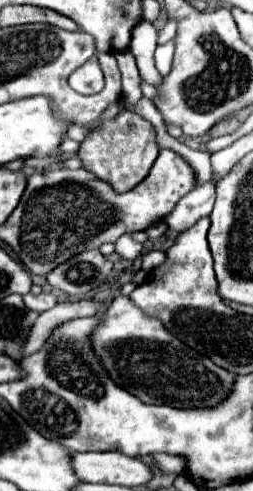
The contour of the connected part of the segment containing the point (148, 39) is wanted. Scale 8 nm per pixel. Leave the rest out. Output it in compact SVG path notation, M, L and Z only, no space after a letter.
M141 20L133 30L129 50L133 52L133 56L137 60L137 68L139 68L141 78L145 82L153 84L153 86L157 86L159 80L161 80L161 76L159 76L159 72L155 70L155 64L153 64L155 48L157 48L157 30L151 22Z

